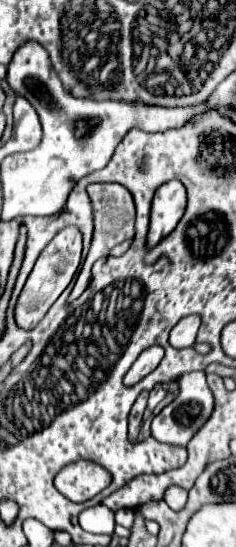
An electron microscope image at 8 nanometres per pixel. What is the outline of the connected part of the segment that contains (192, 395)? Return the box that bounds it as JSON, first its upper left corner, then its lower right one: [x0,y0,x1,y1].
[152,372,214,446]

